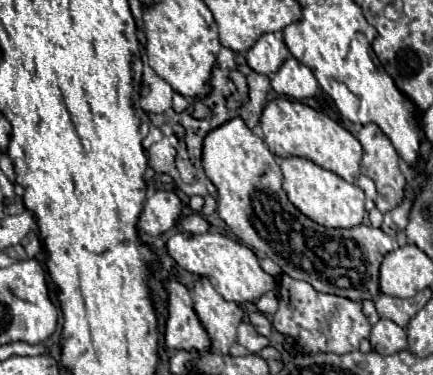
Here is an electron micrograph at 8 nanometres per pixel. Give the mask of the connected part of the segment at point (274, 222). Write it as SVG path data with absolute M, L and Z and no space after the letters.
M240 117L222 123L204 137L202 167L218 189L218 215L258 255L270 257L286 275L312 283L316 291L356 301L376 299L380 295L380 263L386 253L398 249L396 239L368 225L326 229L312 223L288 201L276 155Z

